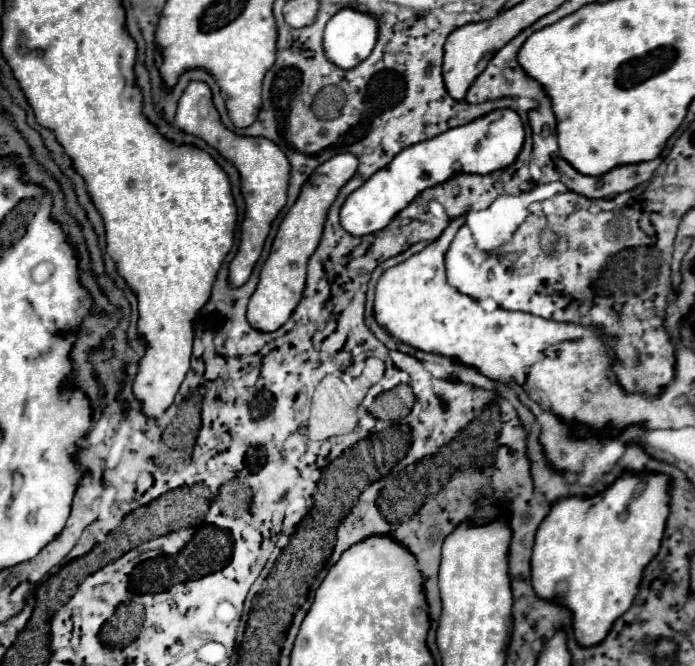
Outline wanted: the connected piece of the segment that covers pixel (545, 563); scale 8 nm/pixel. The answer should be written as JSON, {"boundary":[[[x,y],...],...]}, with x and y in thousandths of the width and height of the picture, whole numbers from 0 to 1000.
{"boundary":[[[901,710],[898,716],[886,719],[869,740],[863,740],[858,746],[846,746],[846,749],[837,749],[837,752],[832,746],[817,746],[817,749],[809,749],[809,752],[803,752],[803,755],[794,758],[791,773],[783,779],[783,785],[777,788],[777,797],[771,800],[771,821],[768,821],[768,830],[765,830],[765,878],[768,878],[768,887],[771,887],[771,893],[777,899],[806,905],[806,908],[812,908],[814,914],[823,917],[826,956],[829,956],[832,968],[837,968],[837,971],[855,971],[855,968],[866,965],[872,959],[872,953],[878,950],[883,932],[898,917],[906,914],[909,899],[912,899],[912,893],[918,887],[921,869],[924,869],[924,857],[927,857],[927,851],[938,842],[938,836],[950,824],[950,809],[953,809],[953,800],[955,800],[958,776],[961,776],[961,716],[958,713],[938,713],[938,710],[927,710],[927,713]]]}

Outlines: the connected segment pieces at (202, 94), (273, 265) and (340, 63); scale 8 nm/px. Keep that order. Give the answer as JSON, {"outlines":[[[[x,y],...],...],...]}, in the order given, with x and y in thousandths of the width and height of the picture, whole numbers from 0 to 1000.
{"outlines":[[[[288,122],[273,125],[271,134],[265,137],[265,143],[259,146],[256,167],[253,167],[253,188],[259,197],[294,209],[325,242],[337,245],[337,251],[345,260],[345,281],[348,281],[348,293],[351,293],[351,305],[354,305],[354,323],[351,323],[351,332],[345,341],[342,380],[334,389],[331,410],[328,410],[328,419],[334,422],[331,428],[345,431],[357,422],[363,401],[377,380],[377,371],[386,356],[391,332],[397,329],[403,314],[412,308],[412,287],[414,287],[414,269],[417,269],[414,239],[406,230],[406,224],[397,215],[391,215],[388,209],[345,206],[345,203],[328,197],[319,188],[317,173],[305,155],[305,137],[299,134],[296,125],[288,125]]],[[[506,230],[481,233],[478,239],[463,245],[449,260],[449,266],[437,275],[429,302],[420,308],[420,314],[406,329],[397,359],[391,365],[391,377],[374,404],[371,431],[363,440],[360,455],[357,455],[354,476],[357,476],[357,485],[368,497],[391,500],[417,479],[420,467],[426,464],[426,458],[435,446],[437,425],[440,425],[440,395],[460,365],[469,320],[472,320],[475,308],[481,305],[492,278],[512,260],[512,251],[515,251],[515,239]]],[[[486,17],[466,44],[466,83],[483,101],[501,107],[521,95],[538,74],[541,29],[529,20]]]]}

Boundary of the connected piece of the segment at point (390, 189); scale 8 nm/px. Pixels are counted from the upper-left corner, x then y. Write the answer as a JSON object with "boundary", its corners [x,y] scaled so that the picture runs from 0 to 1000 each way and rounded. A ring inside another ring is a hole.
{"boundary":[[[719,164],[679,185],[671,185],[668,191],[653,191],[650,197],[639,197],[616,212],[590,218],[576,227],[561,248],[538,260],[518,284],[501,296],[498,311],[489,317],[489,335],[509,356],[541,350],[553,344],[601,290],[645,272],[650,263],[702,263],[728,254],[745,236],[751,215],[754,194],[748,176],[737,164]]]}

